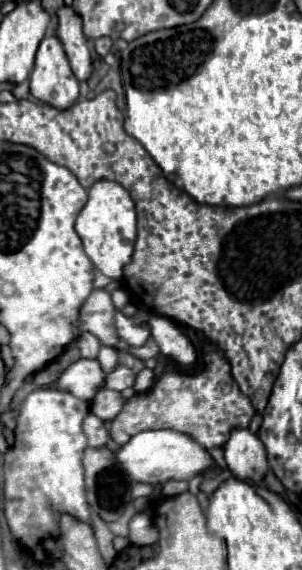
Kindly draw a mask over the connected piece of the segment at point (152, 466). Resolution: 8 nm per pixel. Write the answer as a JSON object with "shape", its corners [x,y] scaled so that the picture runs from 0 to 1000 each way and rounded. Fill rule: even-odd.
{"shape":[[[487,754],[440,765],[387,793],[394,811],[447,846],[546,849],[560,842],[632,842],[652,832],[679,832],[712,818],[699,796],[659,782],[632,765],[586,754]]]}

